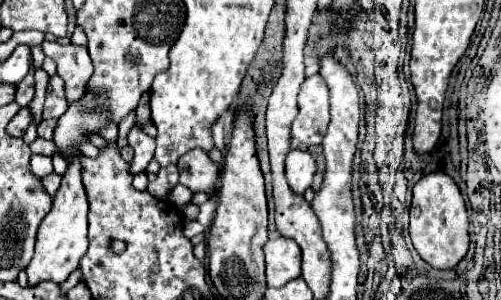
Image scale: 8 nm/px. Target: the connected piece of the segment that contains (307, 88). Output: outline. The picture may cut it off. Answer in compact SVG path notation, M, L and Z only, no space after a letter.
M320 75L306 77L298 93L298 117L292 123L292 137L304 147L320 145L328 127L328 87Z

